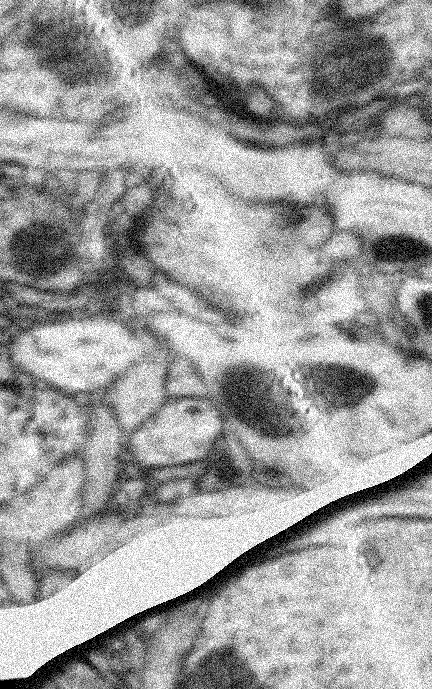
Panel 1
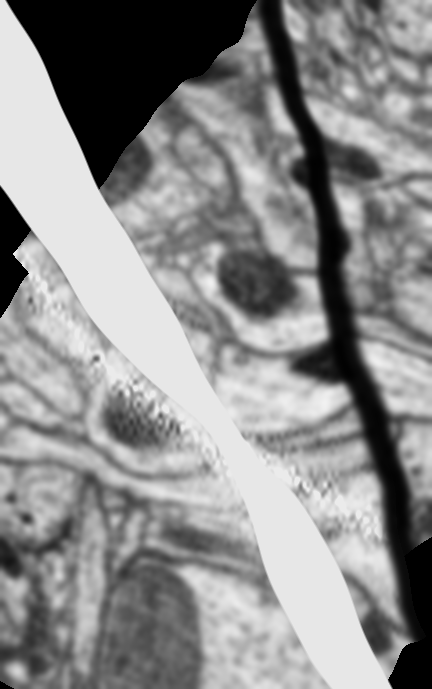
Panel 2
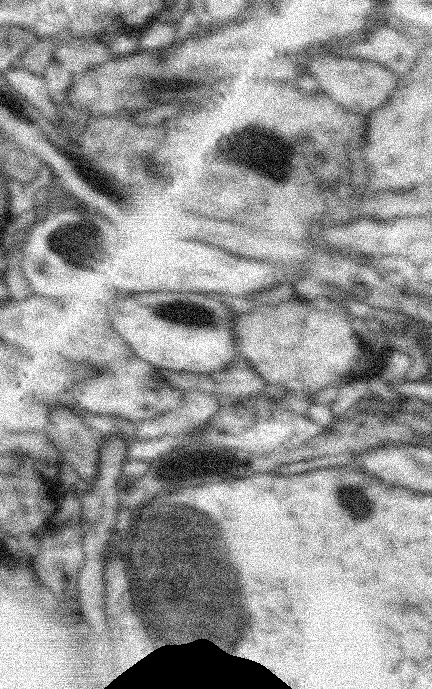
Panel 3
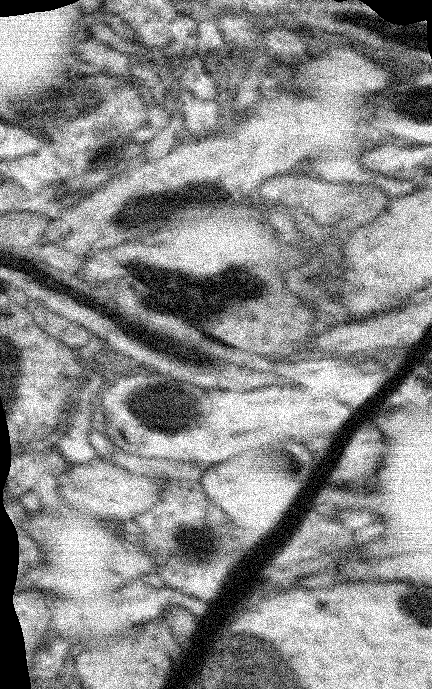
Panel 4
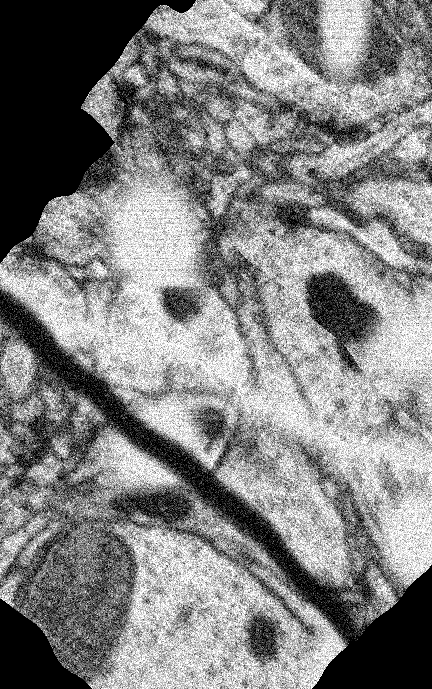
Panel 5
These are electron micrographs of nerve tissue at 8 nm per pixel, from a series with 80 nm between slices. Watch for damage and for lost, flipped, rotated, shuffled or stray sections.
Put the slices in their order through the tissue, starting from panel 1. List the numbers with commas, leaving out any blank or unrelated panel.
1, 5, 3, 4, 2

